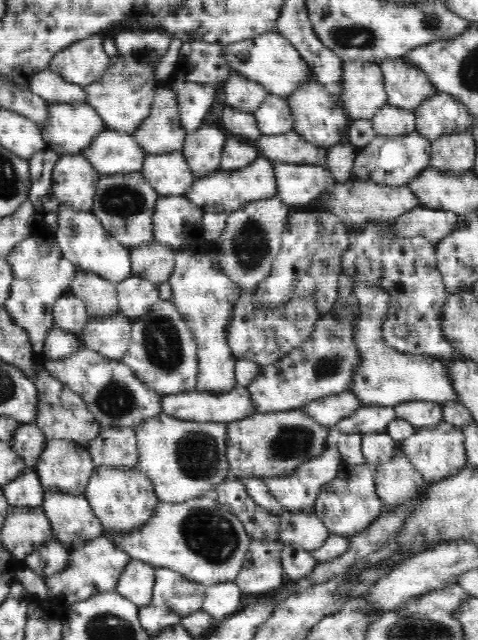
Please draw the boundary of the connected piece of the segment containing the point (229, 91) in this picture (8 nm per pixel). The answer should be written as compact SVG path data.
M232 71L222 84L225 103L237 110L254 113L268 97L269 91L260 83Z

